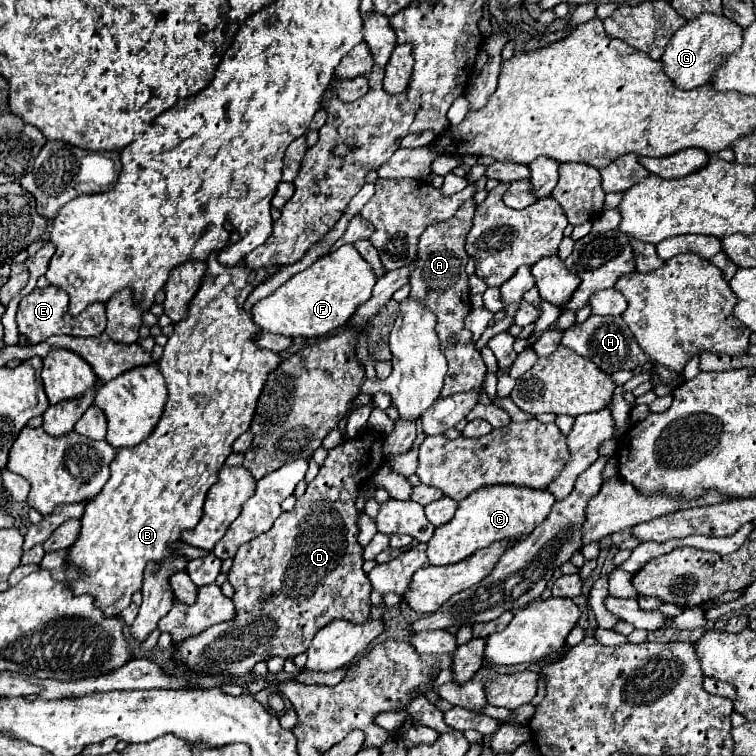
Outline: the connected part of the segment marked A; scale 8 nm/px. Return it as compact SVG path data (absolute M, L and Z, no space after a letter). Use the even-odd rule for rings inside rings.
M466 200L458 212L444 222L430 224L418 242L418 264L414 272L410 272L410 298L418 298L426 304L428 310L432 310L438 316L436 332L440 338L440 346L444 356L448 358L448 374L444 378L442 396L468 392L472 388L482 386L486 364L480 356L480 352L474 348L472 332L464 328L464 320L470 314L470 288L468 288L468 274L466 274L466 262L468 254L464 250L466 234L472 228L476 204L474 200Z

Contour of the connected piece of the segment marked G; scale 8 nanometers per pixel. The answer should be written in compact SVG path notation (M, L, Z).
M702 14L682 26L668 42L666 52L662 54L662 66L666 76L682 90L692 90L710 80L710 74L742 44L742 28L728 20L726 16Z

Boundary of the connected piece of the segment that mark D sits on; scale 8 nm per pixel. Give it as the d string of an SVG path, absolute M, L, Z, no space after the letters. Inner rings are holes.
M364 430L364 432L362 432L360 436L356 436L354 440L342 442L342 446L336 446L336 448L328 450L328 456L326 456L326 460L324 460L324 464L322 464L318 476L316 476L312 482L308 482L308 488L306 488L304 496L300 496L300 498L296 500L296 508L294 508L292 512L282 512L282 514L278 516L278 520L274 522L274 526L272 526L266 534L262 534L262 536L258 536L256 540L250 540L250 542L242 544L242 548L238 548L236 556L234 556L234 566L232 566L232 570L230 570L230 574L228 574L228 582L230 582L230 584L234 586L234 590L236 590L236 594L234 594L234 598L232 598L232 602L236 604L236 616L234 616L232 620L228 620L228 622L220 622L220 624L216 624L216 626L210 626L208 630L204 630L202 634L198 634L198 636L194 636L194 638L190 638L190 640L180 642L180 644L178 644L176 658L182 660L182 662L184 662L190 670L194 670L196 674L214 674L214 676L226 676L226 674L230 674L230 676L244 676L244 674L252 672L252 668L254 668L256 662L268 660L270 656L280 654L282 658L294 658L296 654L306 652L308 646L310 646L310 642L312 642L312 638L314 638L314 634L316 634L320 628L324 628L328 622L336 620L336 618L340 618L340 620L350 620L350 622L356 622L356 624L368 620L368 618L370 618L370 590L372 590L372 586L370 586L368 576L366 576L364 570L362 570L362 564L364 564L364 560L362 560L362 546L358 544L358 516L360 516L360 510L356 508L356 498L358 498L358 488L360 488L362 484L366 484L366 482L374 476L374 472L384 464L384 460L386 460L386 456L384 456L384 434L382 434L382 432L376 432L376 430ZM264 594L272 594L272 600L270 600L268 604L262 604L262 602L260 602L260 596L264 596Z

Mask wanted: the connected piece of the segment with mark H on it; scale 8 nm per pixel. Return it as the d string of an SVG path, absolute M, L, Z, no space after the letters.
M590 316L586 322L574 324L572 328L564 330L562 344L574 350L578 356L592 360L606 374L612 374L618 370L634 370L644 366L650 360L634 340L634 334L630 332L628 324L620 316Z

